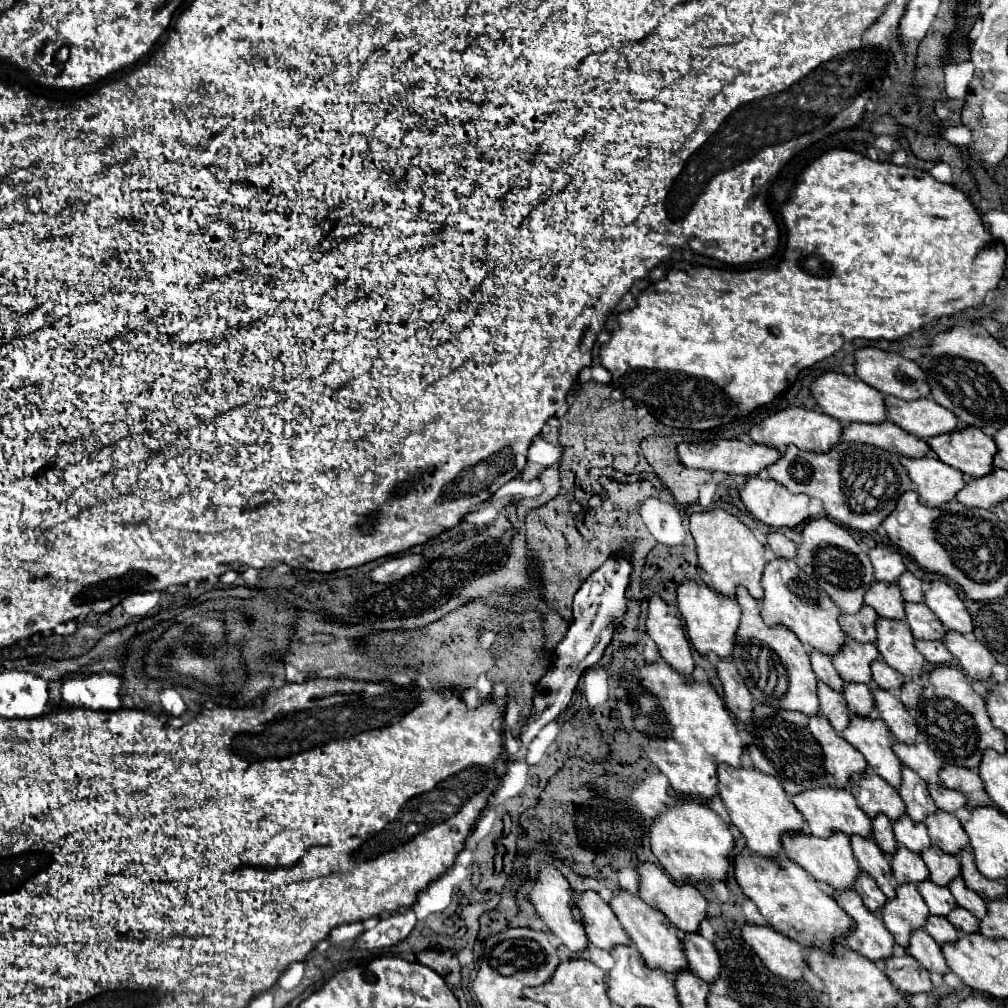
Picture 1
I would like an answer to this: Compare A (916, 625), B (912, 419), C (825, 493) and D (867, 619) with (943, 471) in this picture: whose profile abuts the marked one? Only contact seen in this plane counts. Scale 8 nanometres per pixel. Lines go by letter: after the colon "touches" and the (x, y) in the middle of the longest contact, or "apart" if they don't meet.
A: apart
B: apart
C: touches (907, 472)
D: apart

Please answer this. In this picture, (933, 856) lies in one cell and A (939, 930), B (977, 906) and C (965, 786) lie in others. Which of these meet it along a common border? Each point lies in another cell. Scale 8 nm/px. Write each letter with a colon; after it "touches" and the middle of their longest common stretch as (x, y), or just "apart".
A: apart
B: touches (952, 879)
C: apart

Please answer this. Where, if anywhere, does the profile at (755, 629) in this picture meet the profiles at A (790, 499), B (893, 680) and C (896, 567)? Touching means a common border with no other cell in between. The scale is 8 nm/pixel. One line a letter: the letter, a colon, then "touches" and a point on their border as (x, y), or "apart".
A: apart
B: apart
C: apart

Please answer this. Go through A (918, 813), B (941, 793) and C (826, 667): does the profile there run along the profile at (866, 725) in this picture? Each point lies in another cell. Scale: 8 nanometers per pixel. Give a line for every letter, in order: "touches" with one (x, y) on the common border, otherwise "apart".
A: touches (901, 777)
B: apart
C: apart

